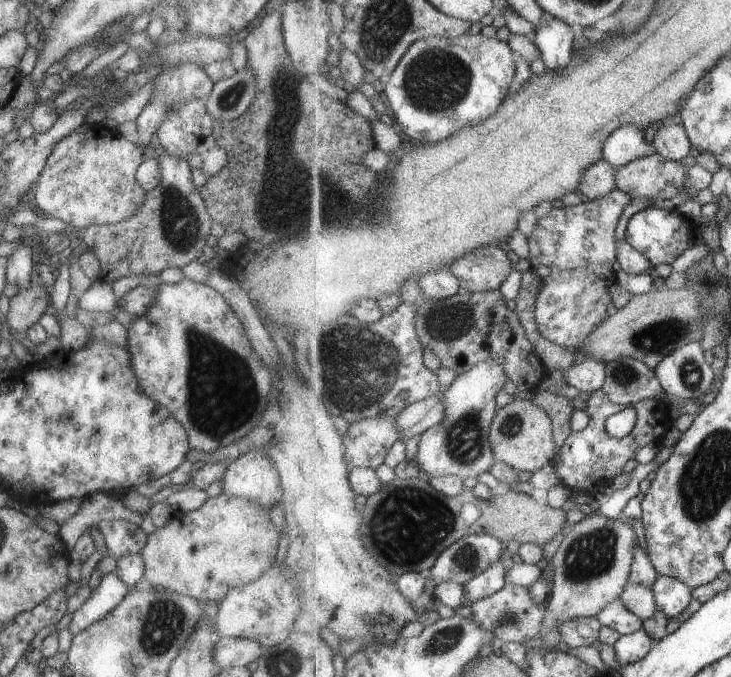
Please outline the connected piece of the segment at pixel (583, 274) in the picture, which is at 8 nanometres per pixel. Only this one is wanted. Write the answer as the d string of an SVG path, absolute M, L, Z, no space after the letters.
M616 188L602 198L574 206L548 209L546 216L538 220L534 232L528 236L532 269L542 275L545 282L538 297L536 323L548 340L569 349L580 350L588 337L609 317L610 302L614 300L610 288L618 282L614 266L620 261L619 242L614 230L618 228L620 219L633 200L633 196Z

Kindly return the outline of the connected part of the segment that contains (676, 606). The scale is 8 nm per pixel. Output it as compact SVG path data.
M661 575L653 589L659 610L670 618L680 616L692 604L693 588L676 577Z

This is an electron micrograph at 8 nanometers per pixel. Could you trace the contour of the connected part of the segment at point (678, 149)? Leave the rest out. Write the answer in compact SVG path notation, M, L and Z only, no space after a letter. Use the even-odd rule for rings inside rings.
M680 123L663 125L655 135L654 145L667 159L680 162L690 156L693 142L688 129Z

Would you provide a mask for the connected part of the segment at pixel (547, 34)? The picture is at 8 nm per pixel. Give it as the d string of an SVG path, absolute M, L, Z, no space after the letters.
M547 14L537 26L536 44L549 68L568 68L575 52L576 32L571 24Z

